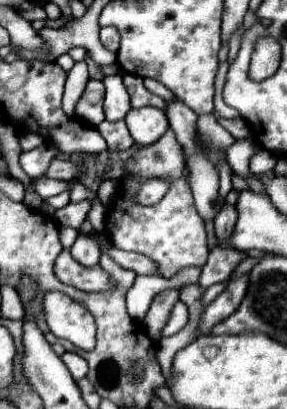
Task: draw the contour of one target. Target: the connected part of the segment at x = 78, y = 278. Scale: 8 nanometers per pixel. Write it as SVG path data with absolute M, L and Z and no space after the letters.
M63 250L59 254L59 260L55 262L55 274L59 276L59 280L63 284L85 290L85 292L107 290L107 286L109 286L109 276L103 272L101 266L85 268L73 260L69 250Z

